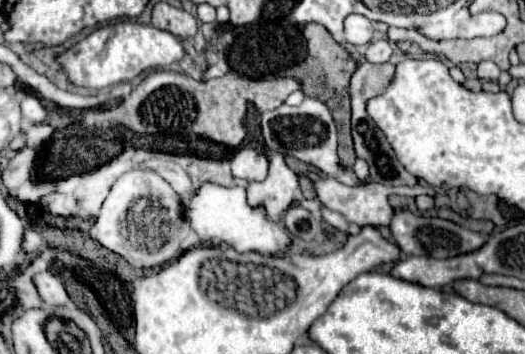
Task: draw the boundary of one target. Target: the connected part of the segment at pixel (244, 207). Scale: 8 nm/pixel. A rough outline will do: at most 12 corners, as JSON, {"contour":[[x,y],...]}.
{"contour":[[202,183],[182,203],[204,243],[284,257],[288,229],[246,189]]}

